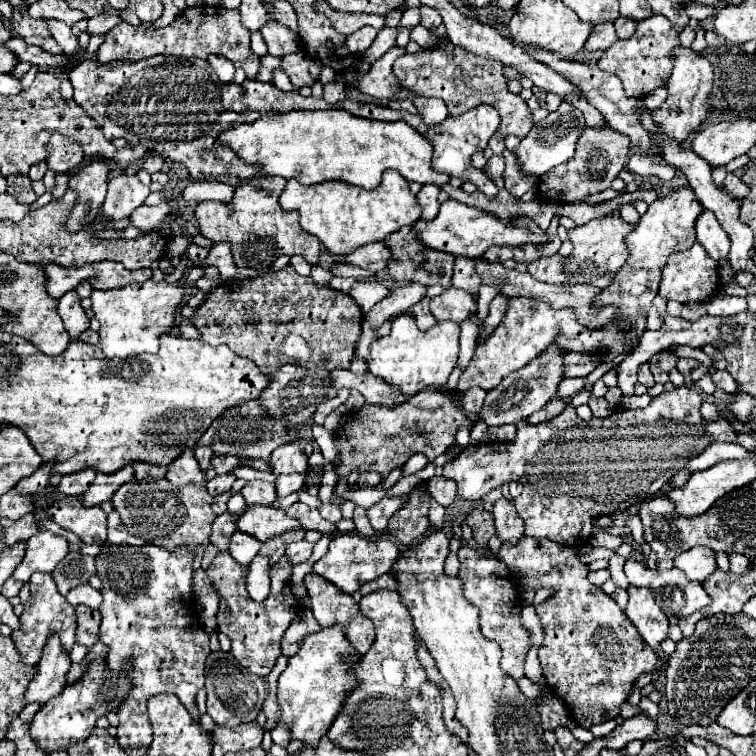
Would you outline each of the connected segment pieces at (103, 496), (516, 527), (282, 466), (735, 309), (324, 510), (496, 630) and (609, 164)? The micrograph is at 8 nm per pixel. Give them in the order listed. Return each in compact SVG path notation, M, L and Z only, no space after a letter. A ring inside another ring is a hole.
M128 464L126 468L122 468L114 474L98 474L94 484L90 486L90 490L86 494L82 494L82 502L84 502L84 506L102 504L114 496L114 490L118 490L118 486L122 486L122 482L132 482L132 480L134 480L132 464Z
M500 498L494 502L494 522L496 522L496 534L502 540L518 542L518 538L524 534L524 522L514 510L514 500L512 498Z
M284 444L272 452L270 466L274 474L304 474L308 470L308 456L300 444Z
M726 296L726 298L710 298L706 302L710 316L732 316L746 310L746 300L738 296Z
M322 504L322 506L318 508L318 512L320 512L322 518L326 518L326 520L330 520L330 522L334 522L334 524L342 520L340 506L334 506L334 504Z
M464 544L458 550L458 558L460 558L460 578L464 582L464 594L468 600L472 600L472 604L476 604L480 608L480 630L484 634L484 638L494 640L500 644L502 648L502 670L508 672L512 678L520 680L524 676L524 660L526 654L530 650L530 632L522 626L522 588L518 586L518 582L512 578L510 568L490 556L490 552L482 550L482 548L472 548L468 544Z
M586 126L586 130L582 132L582 138L578 138L574 158L570 158L570 162L564 162L549 171L550 174L560 176L560 182L540 182L538 186L540 196L548 202L568 204L568 202L580 202L582 198L590 194L610 188L612 180L618 176L618 172L626 164L628 148L630 148L630 138L610 130L610 126L604 126L602 130Z

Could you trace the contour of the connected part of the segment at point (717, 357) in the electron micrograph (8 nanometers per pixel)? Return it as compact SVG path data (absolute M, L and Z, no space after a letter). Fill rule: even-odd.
M706 344L706 346L702 346L702 350L712 358L712 366L714 366L716 370L726 370L726 360L724 360L724 356L722 356L722 352L720 352L718 348Z

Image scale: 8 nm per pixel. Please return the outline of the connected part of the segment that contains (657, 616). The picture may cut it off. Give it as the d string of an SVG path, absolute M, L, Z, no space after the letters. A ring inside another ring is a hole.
M628 586L628 606L626 616L632 620L640 636L650 648L656 648L668 634L668 618L666 614L656 606L654 594L650 588L636 588Z

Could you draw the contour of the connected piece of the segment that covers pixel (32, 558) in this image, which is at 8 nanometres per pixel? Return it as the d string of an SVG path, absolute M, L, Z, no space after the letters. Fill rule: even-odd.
M40 530L40 534L34 534L34 538L28 540L26 556L14 570L14 578L28 582L32 572L52 572L54 566L68 554L68 548L70 544L66 536Z

